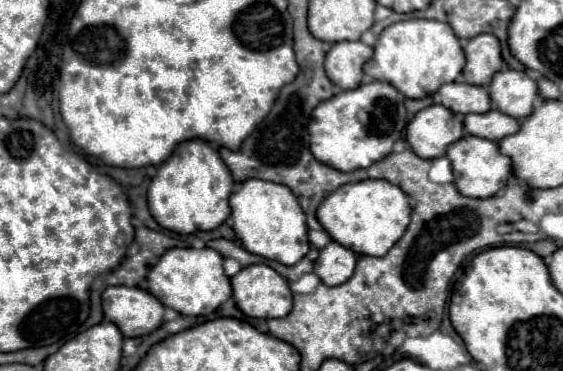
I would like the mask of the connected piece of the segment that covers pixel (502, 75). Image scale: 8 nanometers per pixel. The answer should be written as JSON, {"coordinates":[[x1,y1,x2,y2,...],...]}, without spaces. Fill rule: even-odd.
{"coordinates":[[500,70,492,78,488,92,500,112,522,120,524,116,532,114,538,96,538,86,536,80,532,80,526,72]]}

